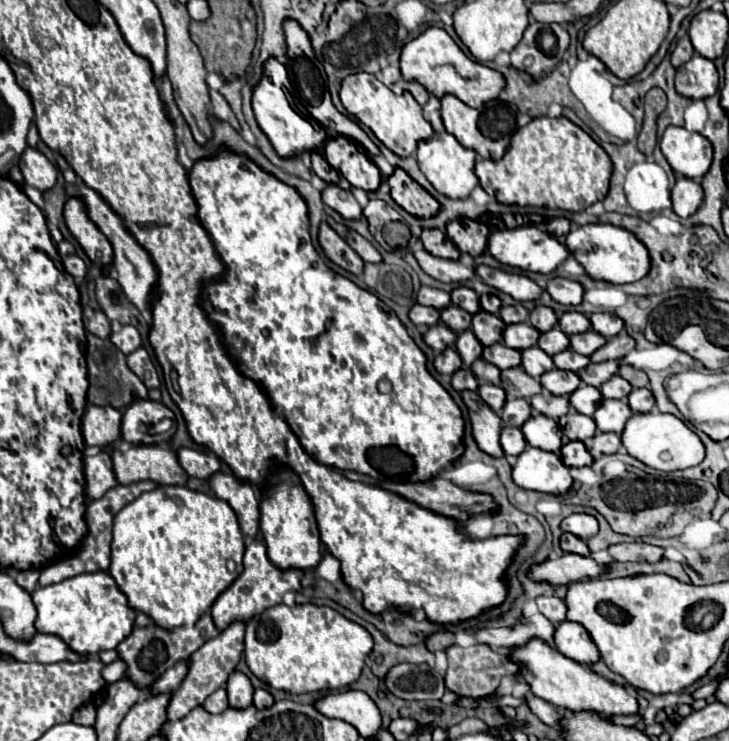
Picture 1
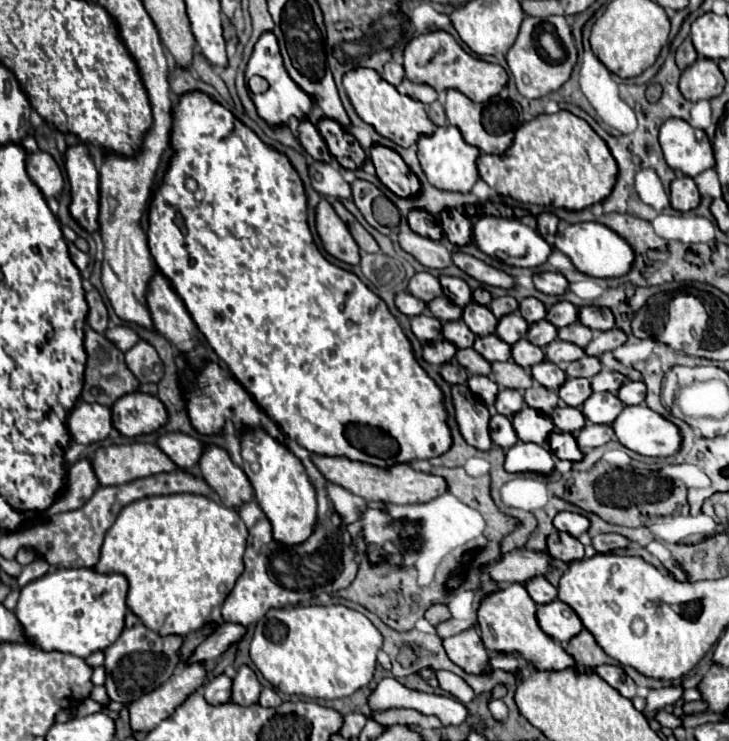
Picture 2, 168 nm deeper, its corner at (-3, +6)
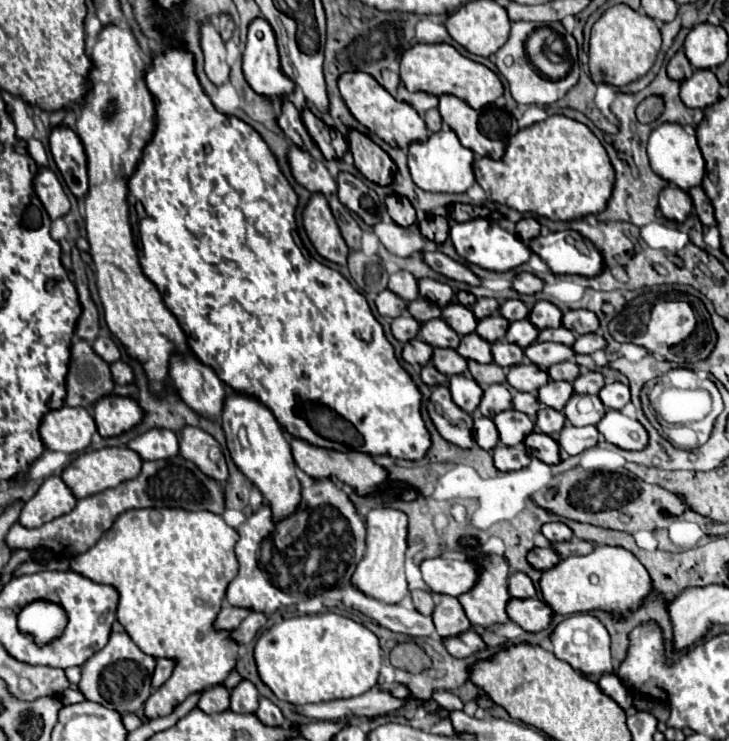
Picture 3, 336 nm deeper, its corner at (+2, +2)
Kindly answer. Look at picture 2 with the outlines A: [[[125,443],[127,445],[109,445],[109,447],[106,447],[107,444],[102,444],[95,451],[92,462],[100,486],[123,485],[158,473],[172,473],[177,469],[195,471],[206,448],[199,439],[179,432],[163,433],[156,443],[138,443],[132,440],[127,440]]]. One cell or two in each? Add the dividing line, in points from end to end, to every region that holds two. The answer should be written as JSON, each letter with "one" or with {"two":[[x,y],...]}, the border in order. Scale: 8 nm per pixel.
{"A":{"two":[[155,444],[168,456],[180,468]]}}

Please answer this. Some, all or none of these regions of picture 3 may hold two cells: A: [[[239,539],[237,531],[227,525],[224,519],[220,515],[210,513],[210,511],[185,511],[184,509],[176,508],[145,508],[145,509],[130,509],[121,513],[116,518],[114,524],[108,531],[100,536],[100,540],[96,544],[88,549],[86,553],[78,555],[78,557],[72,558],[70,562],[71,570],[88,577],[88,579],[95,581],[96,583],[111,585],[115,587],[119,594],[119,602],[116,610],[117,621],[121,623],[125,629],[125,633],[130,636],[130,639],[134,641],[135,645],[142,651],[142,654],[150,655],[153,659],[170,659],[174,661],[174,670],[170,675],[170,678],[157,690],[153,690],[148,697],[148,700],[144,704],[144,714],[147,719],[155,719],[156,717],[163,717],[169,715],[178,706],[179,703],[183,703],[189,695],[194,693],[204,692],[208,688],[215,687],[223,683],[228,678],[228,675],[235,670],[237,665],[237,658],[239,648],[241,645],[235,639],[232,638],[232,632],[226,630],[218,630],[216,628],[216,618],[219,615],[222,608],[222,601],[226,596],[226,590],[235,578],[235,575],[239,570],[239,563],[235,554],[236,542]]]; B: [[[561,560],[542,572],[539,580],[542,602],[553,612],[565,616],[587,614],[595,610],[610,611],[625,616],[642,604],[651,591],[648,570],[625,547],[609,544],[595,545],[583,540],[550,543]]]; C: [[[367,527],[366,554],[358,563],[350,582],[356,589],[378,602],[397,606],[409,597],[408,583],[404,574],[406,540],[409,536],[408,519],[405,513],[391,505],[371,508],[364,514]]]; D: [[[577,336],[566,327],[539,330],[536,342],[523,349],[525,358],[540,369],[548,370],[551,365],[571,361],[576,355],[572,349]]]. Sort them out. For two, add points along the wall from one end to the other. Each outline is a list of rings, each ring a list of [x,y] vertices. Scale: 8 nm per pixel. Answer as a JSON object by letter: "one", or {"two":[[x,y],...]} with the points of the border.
{"A":"one","B":{"two":[[595,545],[586,554],[570,555],[561,558]]},"C":"one","D":{"two":[[536,341],[561,342],[571,347]]}}

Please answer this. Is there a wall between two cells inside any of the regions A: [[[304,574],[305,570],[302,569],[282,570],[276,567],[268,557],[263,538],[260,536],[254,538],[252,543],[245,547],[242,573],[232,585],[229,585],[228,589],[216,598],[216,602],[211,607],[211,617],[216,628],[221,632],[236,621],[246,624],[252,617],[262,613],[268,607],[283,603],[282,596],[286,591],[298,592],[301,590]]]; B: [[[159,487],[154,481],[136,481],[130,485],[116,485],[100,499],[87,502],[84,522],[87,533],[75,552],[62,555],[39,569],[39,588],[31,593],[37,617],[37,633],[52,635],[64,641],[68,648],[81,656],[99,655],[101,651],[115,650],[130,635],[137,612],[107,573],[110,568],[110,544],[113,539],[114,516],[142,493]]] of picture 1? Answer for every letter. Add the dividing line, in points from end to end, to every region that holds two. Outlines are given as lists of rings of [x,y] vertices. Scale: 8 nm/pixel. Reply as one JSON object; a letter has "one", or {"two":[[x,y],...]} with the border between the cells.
{"A":"one","B":{"two":[[106,571],[81,572],[58,582],[39,587]]}}

